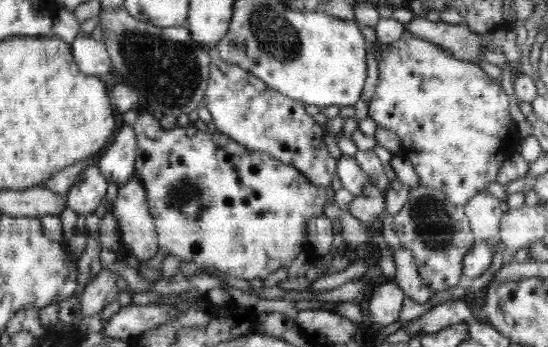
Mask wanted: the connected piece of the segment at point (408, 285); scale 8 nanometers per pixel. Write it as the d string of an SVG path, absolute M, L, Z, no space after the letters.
M400 248L393 249L393 256L396 265L394 282L402 288L406 297L419 304L433 298L433 291L420 279L413 254L409 250Z

